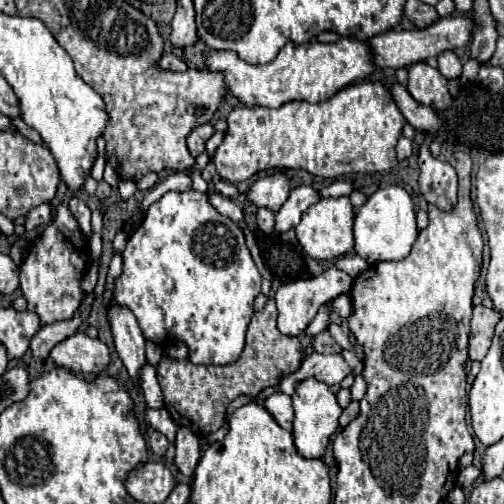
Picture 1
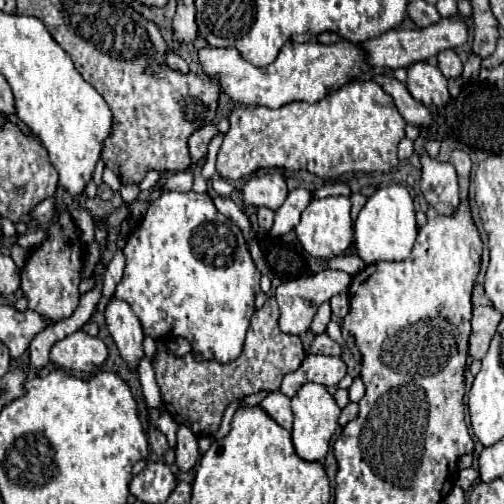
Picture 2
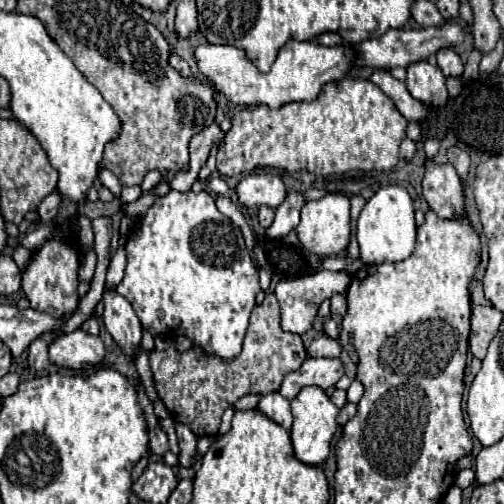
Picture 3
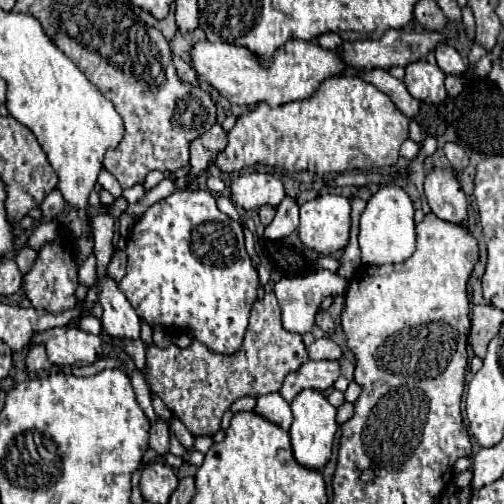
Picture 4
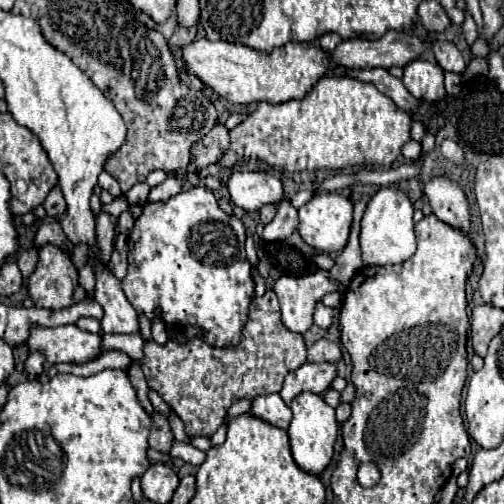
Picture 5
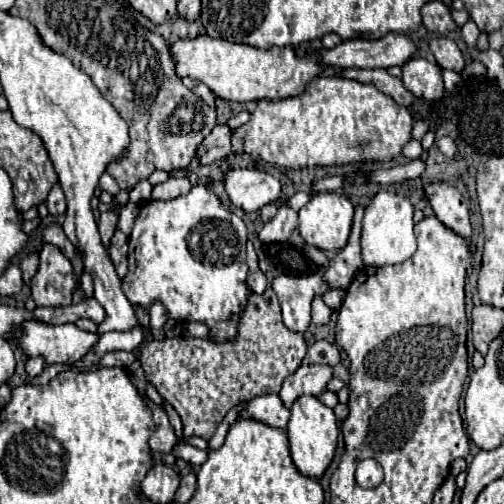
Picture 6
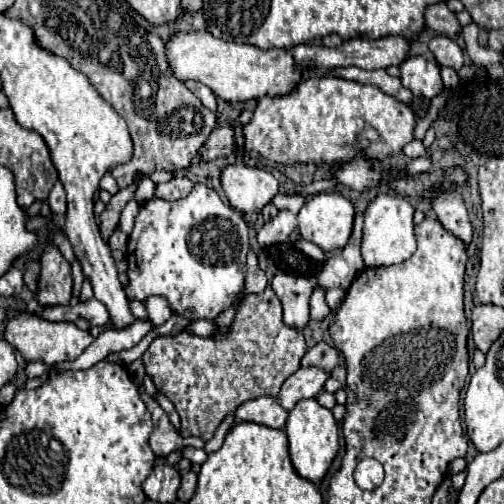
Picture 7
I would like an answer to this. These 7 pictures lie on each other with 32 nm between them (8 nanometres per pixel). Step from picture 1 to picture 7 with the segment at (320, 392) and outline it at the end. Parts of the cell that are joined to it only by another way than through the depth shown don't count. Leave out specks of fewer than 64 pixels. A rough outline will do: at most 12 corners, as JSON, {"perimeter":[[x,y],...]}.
{"perimeter":[[314,398],[290,410],[290,458],[320,484],[338,452],[332,410]]}

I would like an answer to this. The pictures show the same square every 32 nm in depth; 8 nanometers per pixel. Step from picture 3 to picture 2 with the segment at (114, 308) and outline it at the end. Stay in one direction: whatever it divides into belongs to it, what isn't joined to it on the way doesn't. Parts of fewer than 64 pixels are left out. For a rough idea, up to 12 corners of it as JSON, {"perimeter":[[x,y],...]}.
{"perimeter":[[112,298],[106,324],[122,360],[136,370],[144,332],[128,304]]}

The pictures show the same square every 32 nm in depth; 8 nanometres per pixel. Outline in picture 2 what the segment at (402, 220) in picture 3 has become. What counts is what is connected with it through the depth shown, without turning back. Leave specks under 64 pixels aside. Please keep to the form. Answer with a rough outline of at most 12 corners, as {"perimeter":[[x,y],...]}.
{"perimeter":[[404,186],[376,190],[354,224],[366,264],[404,260],[416,242]]}

